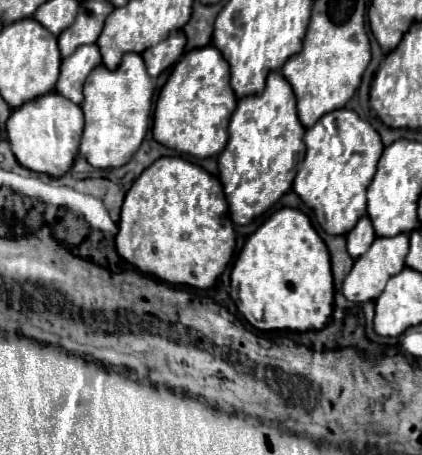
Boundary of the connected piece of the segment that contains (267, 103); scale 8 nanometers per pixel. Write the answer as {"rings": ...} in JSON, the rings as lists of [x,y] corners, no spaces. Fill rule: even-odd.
{"rings":[[[277,71],[267,77],[267,87],[261,95],[247,95],[237,101],[229,123],[229,143],[217,159],[219,181],[235,225],[251,223],[291,189],[305,157],[303,133],[305,129],[297,117],[293,89]]]}

